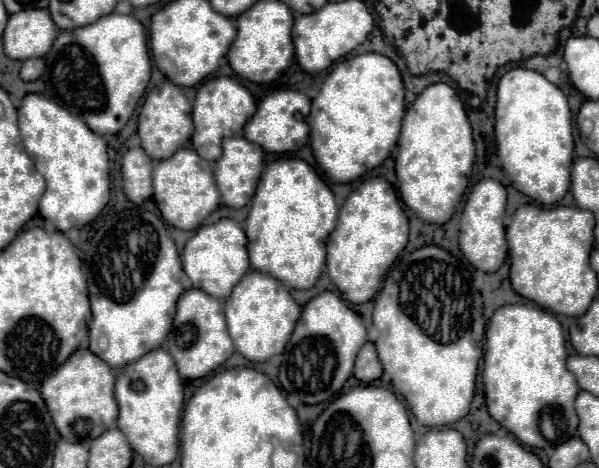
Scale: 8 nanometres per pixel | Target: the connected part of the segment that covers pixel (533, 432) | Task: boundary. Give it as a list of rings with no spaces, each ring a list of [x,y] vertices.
[[[507,304],[507,306],[501,306],[495,310],[493,318],[489,320],[489,326],[487,326],[487,332],[485,332],[485,358],[483,358],[483,382],[485,382],[485,402],[487,402],[487,408],[489,408],[489,414],[503,426],[507,428],[509,432],[513,432],[523,444],[531,446],[531,448],[545,448],[545,446],[551,446],[551,444],[559,444],[559,442],[565,442],[569,440],[571,436],[575,436],[577,432],[577,414],[575,414],[575,398],[579,394],[579,386],[577,386],[577,380],[575,376],[565,368],[565,360],[567,360],[567,350],[565,350],[565,336],[563,336],[563,328],[559,324],[559,320],[549,314],[547,310],[539,308],[537,304]]]

